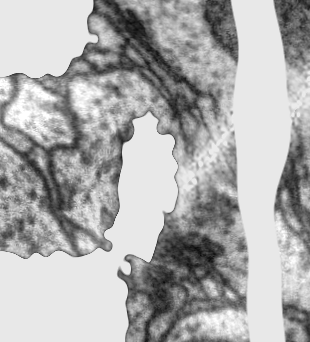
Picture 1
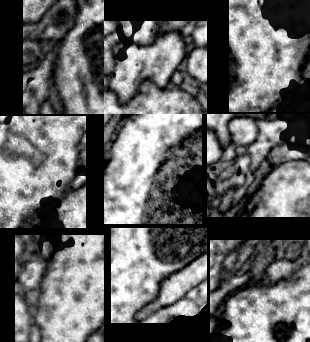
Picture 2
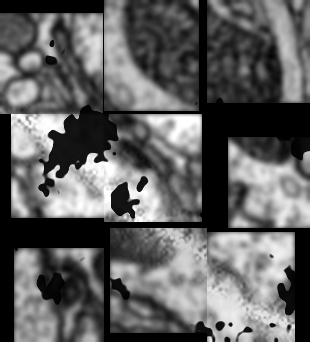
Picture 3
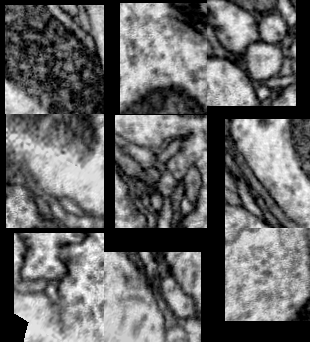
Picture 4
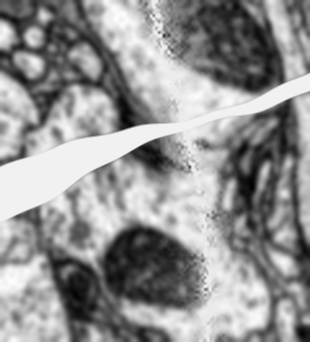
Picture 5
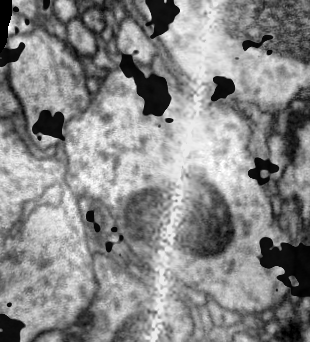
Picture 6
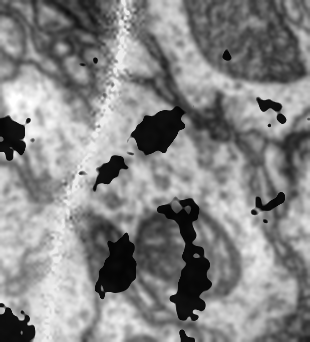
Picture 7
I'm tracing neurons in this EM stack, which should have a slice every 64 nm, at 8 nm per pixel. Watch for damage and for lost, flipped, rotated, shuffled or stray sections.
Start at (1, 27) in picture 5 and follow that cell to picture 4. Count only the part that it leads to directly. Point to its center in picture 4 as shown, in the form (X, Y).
(234, 25)

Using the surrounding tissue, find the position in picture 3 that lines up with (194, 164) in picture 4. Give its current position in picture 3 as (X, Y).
(271, 210)

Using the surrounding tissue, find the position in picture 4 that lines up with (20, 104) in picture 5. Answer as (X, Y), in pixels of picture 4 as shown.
(241, 94)

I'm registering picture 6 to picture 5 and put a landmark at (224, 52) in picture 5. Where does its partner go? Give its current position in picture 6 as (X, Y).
(287, 39)

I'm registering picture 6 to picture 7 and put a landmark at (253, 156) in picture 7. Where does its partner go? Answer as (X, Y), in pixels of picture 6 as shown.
(252, 122)

